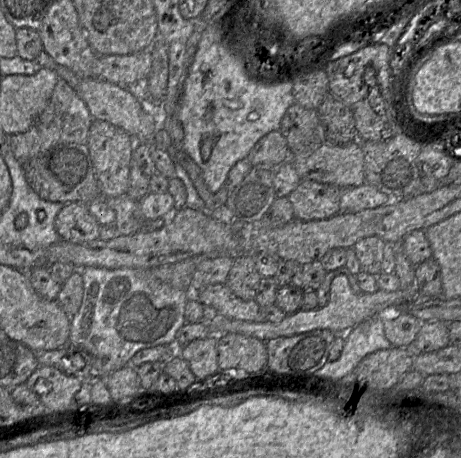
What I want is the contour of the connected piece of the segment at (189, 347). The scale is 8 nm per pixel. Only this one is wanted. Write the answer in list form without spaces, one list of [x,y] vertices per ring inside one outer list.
[[[207,337],[188,342],[181,348],[181,358],[188,362],[197,381],[204,381],[220,371],[218,337]]]

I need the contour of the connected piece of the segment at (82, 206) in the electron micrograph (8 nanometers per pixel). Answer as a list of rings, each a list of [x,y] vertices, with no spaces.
[[[68,203],[57,215],[56,228],[62,240],[85,243],[99,239],[102,225],[89,211],[89,203]]]

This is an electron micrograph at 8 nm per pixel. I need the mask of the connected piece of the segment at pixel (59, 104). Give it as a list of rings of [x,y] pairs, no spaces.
[[[59,78],[49,102],[41,113],[35,124],[26,132],[17,133],[10,136],[10,149],[22,164],[46,152],[58,144],[87,144],[90,126],[92,124],[90,111],[86,103],[64,79]]]

